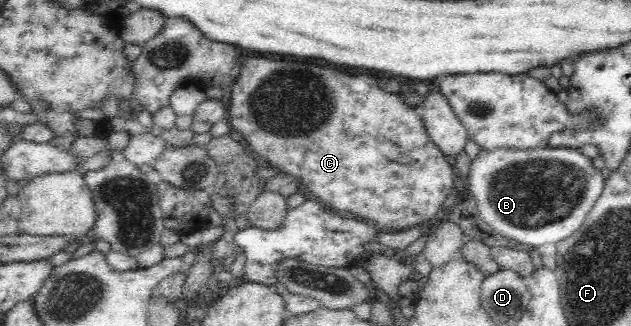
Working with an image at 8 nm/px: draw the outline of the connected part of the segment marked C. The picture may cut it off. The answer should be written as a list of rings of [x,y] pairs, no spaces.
[[[249,56],[240,70],[241,74],[232,82],[229,92],[229,108],[225,117],[232,133],[248,147],[259,162],[264,160],[267,166],[277,170],[278,173],[284,173],[299,181],[305,186],[305,190],[311,196],[319,198],[327,209],[356,216],[373,223],[380,229],[394,232],[407,230],[417,224],[427,222],[435,217],[440,208],[445,207],[447,194],[454,186],[456,178],[459,178],[455,173],[453,163],[443,156],[443,153],[429,140],[420,112],[403,105],[398,94],[383,92],[369,74],[351,74],[333,66],[319,66],[315,62],[309,64],[309,62],[299,62],[299,60],[293,60],[293,62],[271,60],[263,56]]]

